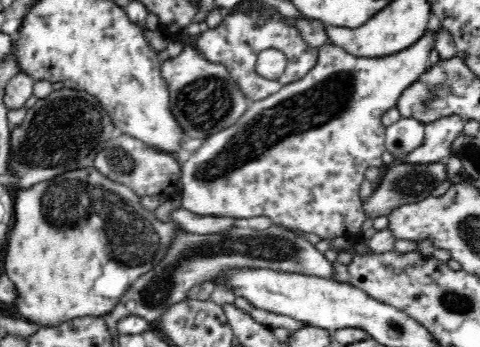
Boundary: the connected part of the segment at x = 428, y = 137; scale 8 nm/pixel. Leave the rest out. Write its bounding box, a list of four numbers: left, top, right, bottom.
[399,116,464,164]

